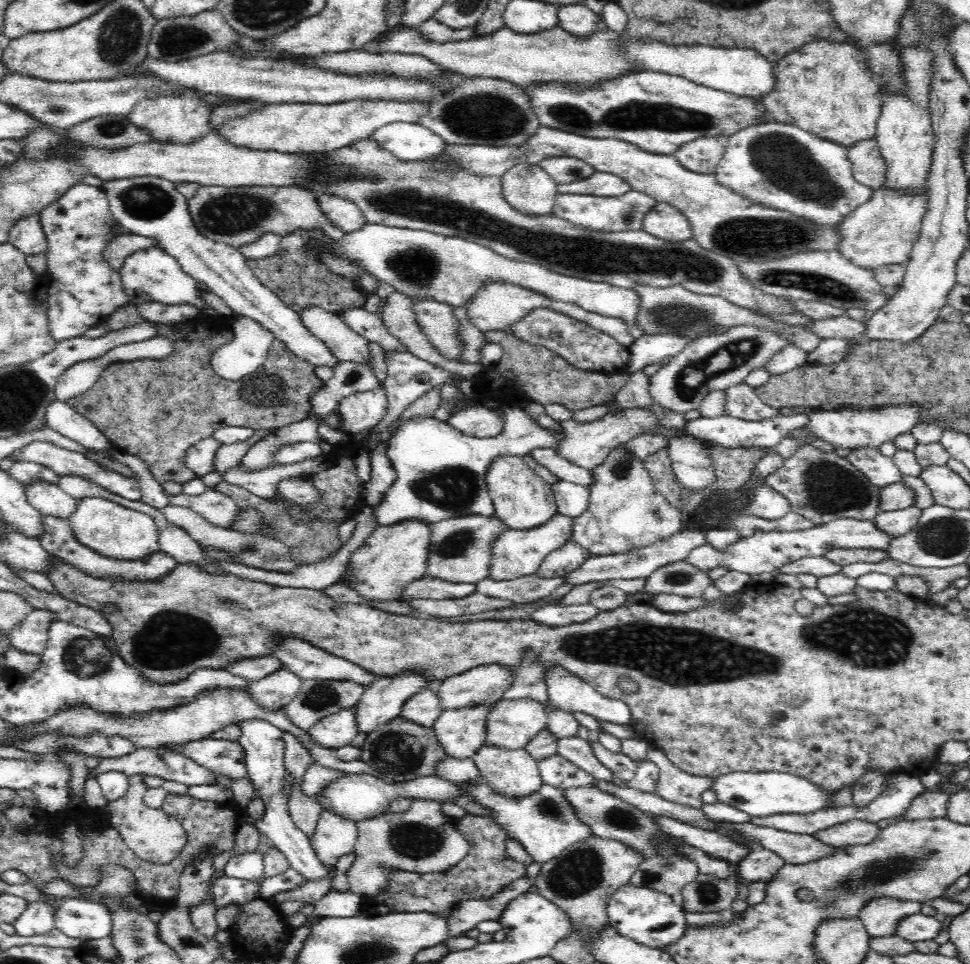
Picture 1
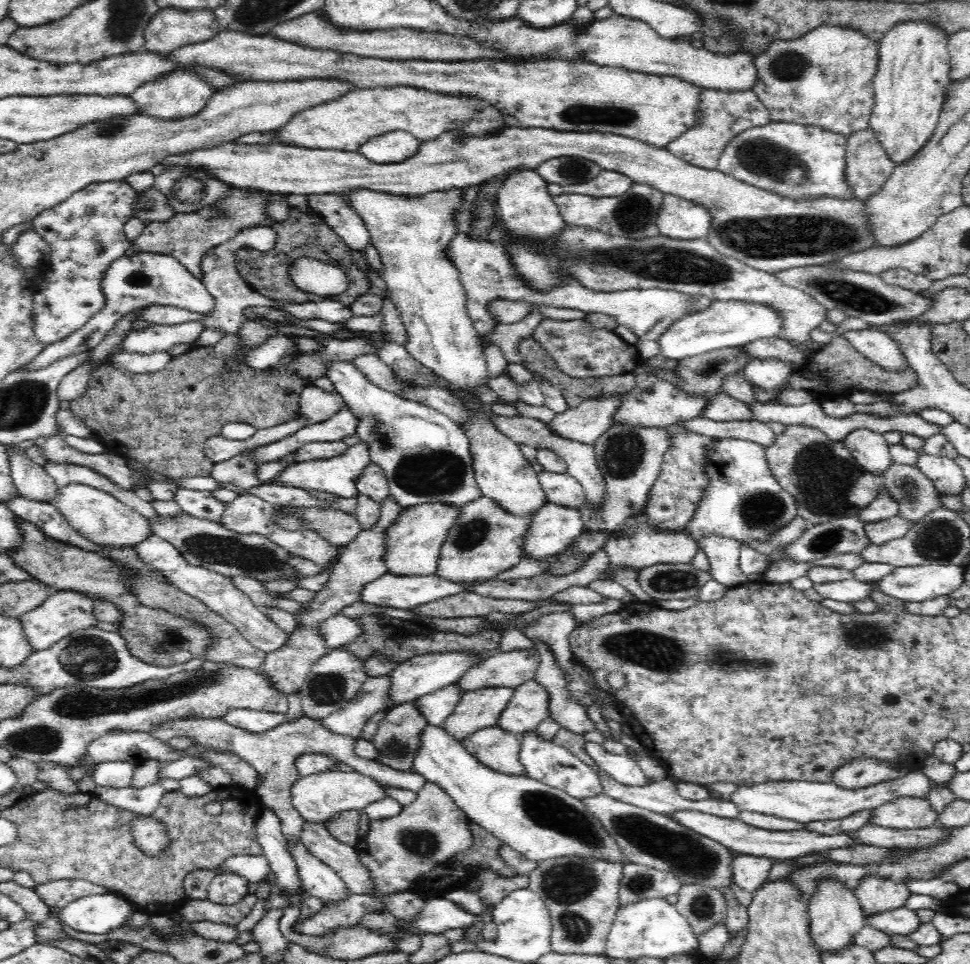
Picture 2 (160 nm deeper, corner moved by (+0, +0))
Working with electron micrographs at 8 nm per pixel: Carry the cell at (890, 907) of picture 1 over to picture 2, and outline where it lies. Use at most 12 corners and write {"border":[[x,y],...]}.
{"border":[[866,876],[855,890],[865,915],[903,907],[904,883]]}

